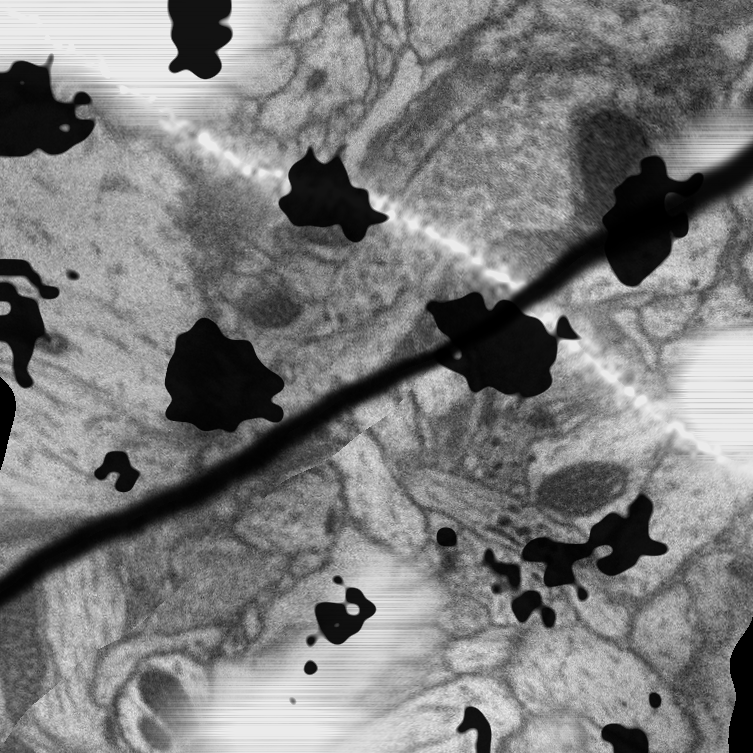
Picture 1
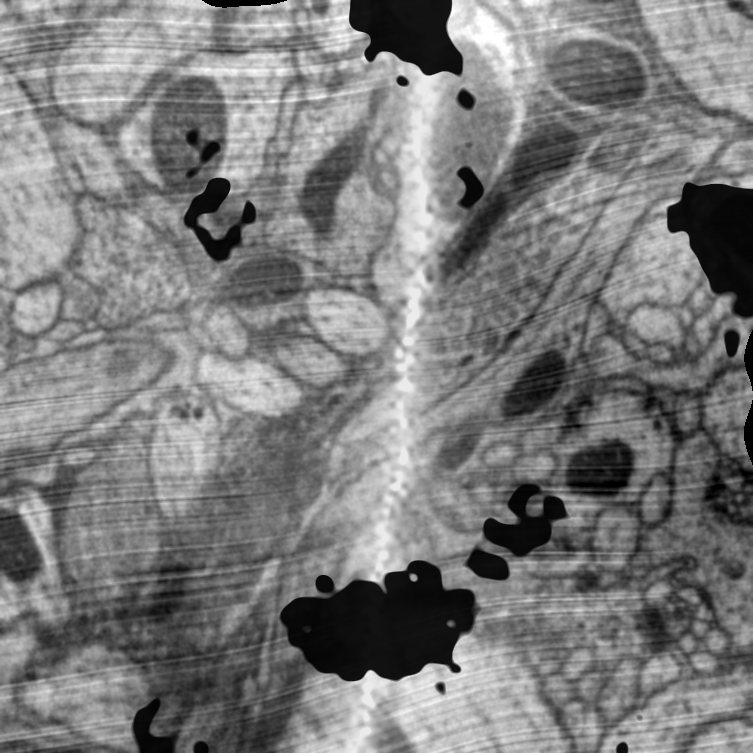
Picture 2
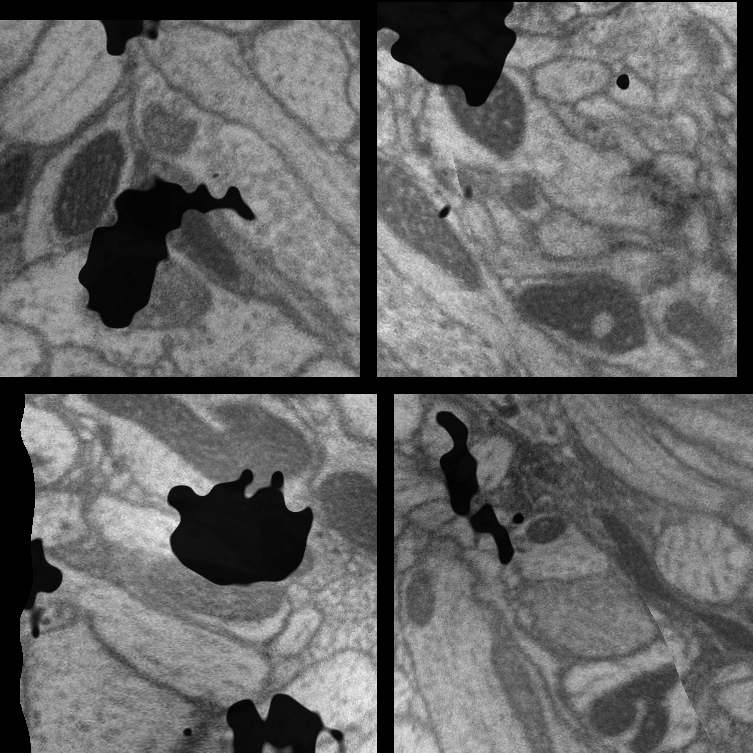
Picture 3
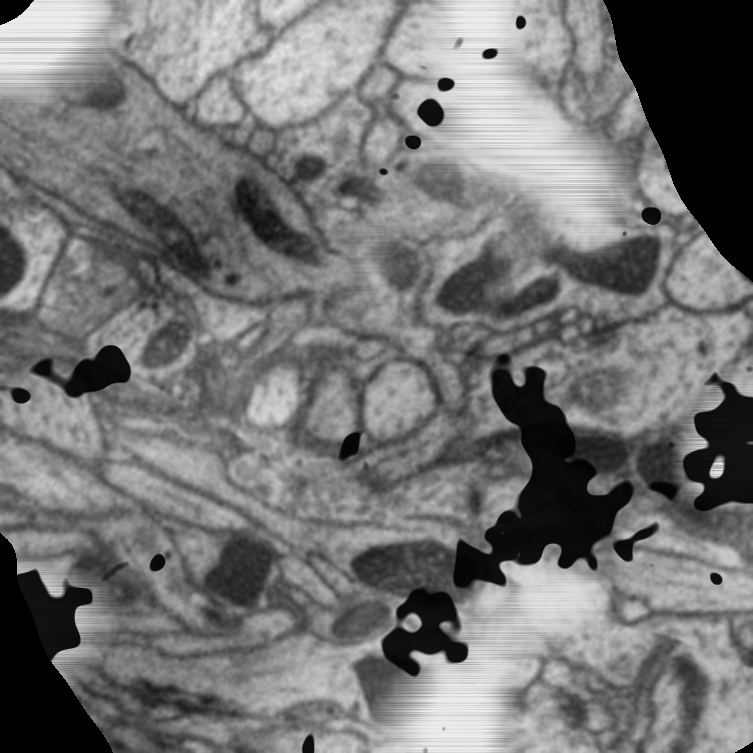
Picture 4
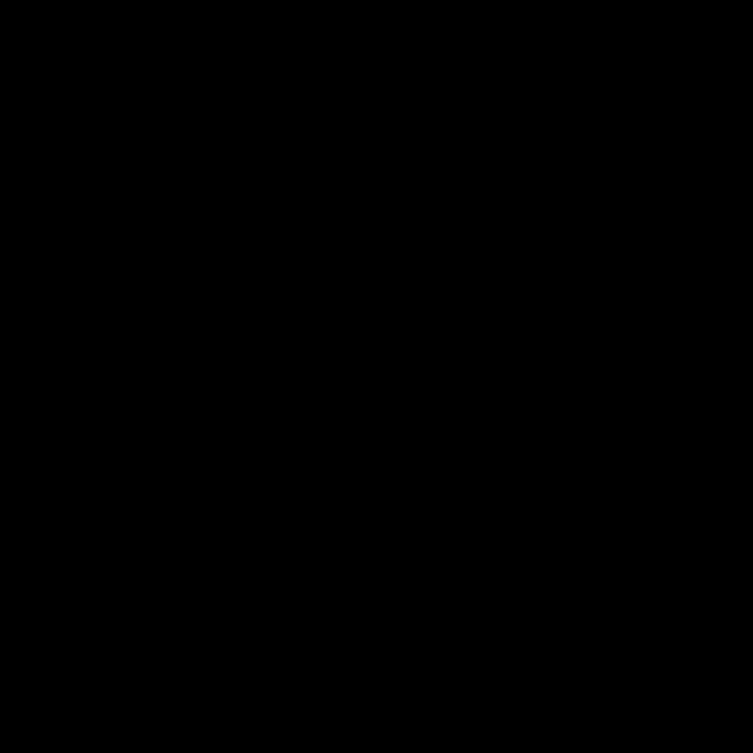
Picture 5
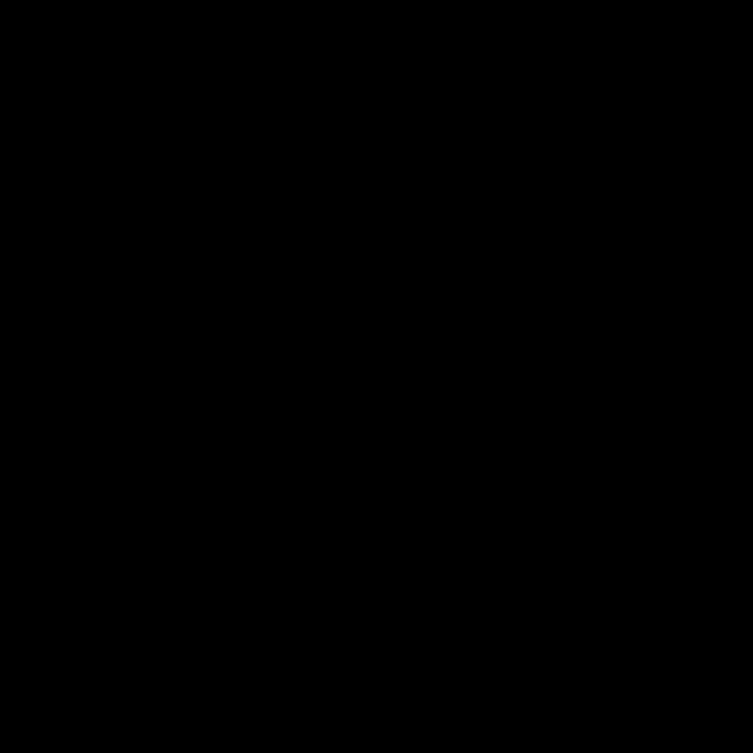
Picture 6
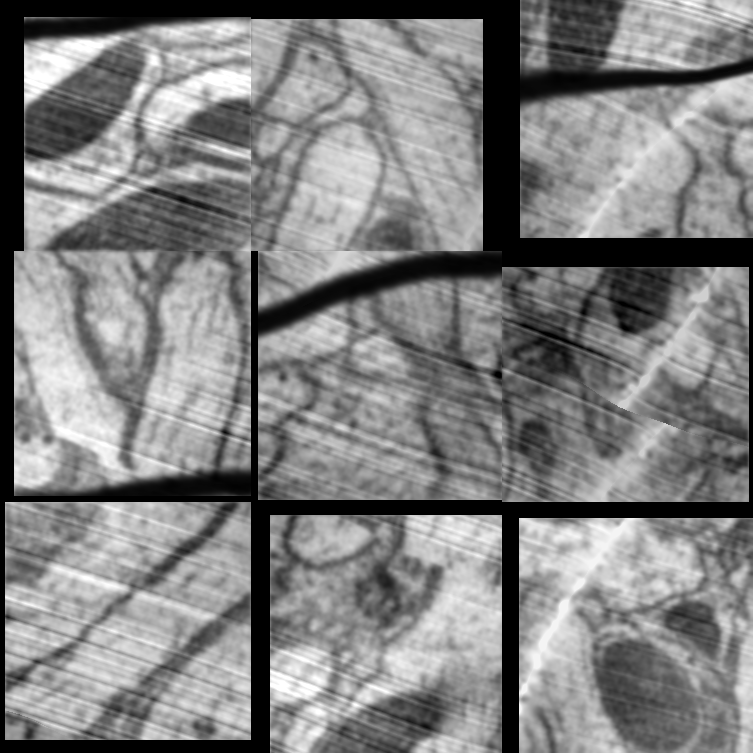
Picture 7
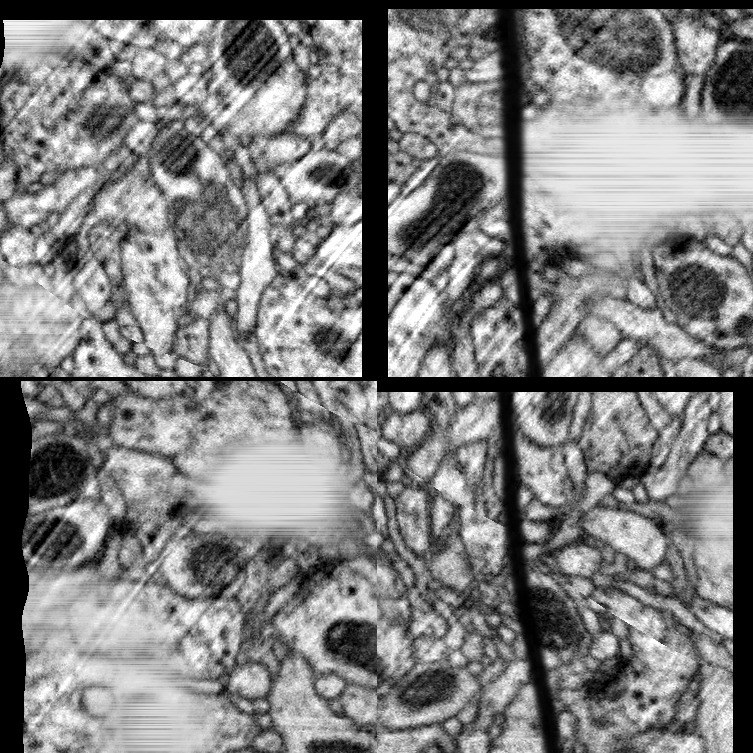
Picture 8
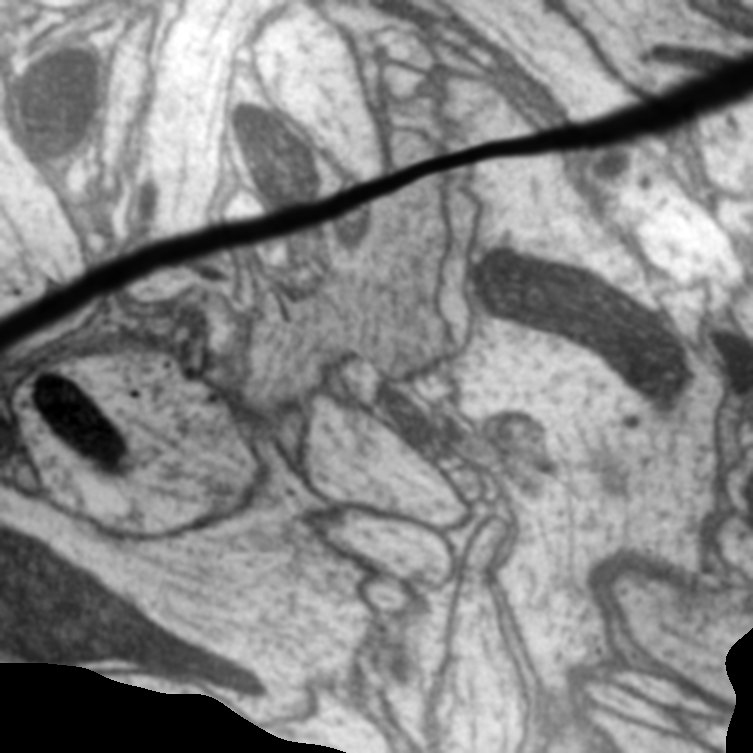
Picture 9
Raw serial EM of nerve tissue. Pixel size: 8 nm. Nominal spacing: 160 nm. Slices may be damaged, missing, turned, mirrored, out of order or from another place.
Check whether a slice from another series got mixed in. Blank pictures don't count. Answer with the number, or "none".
8

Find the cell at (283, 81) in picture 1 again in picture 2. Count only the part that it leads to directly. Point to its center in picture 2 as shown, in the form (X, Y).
(616, 539)

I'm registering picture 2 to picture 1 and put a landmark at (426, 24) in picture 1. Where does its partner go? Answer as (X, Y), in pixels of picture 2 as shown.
(645, 288)

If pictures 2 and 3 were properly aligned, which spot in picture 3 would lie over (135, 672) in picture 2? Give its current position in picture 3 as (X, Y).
(676, 566)

